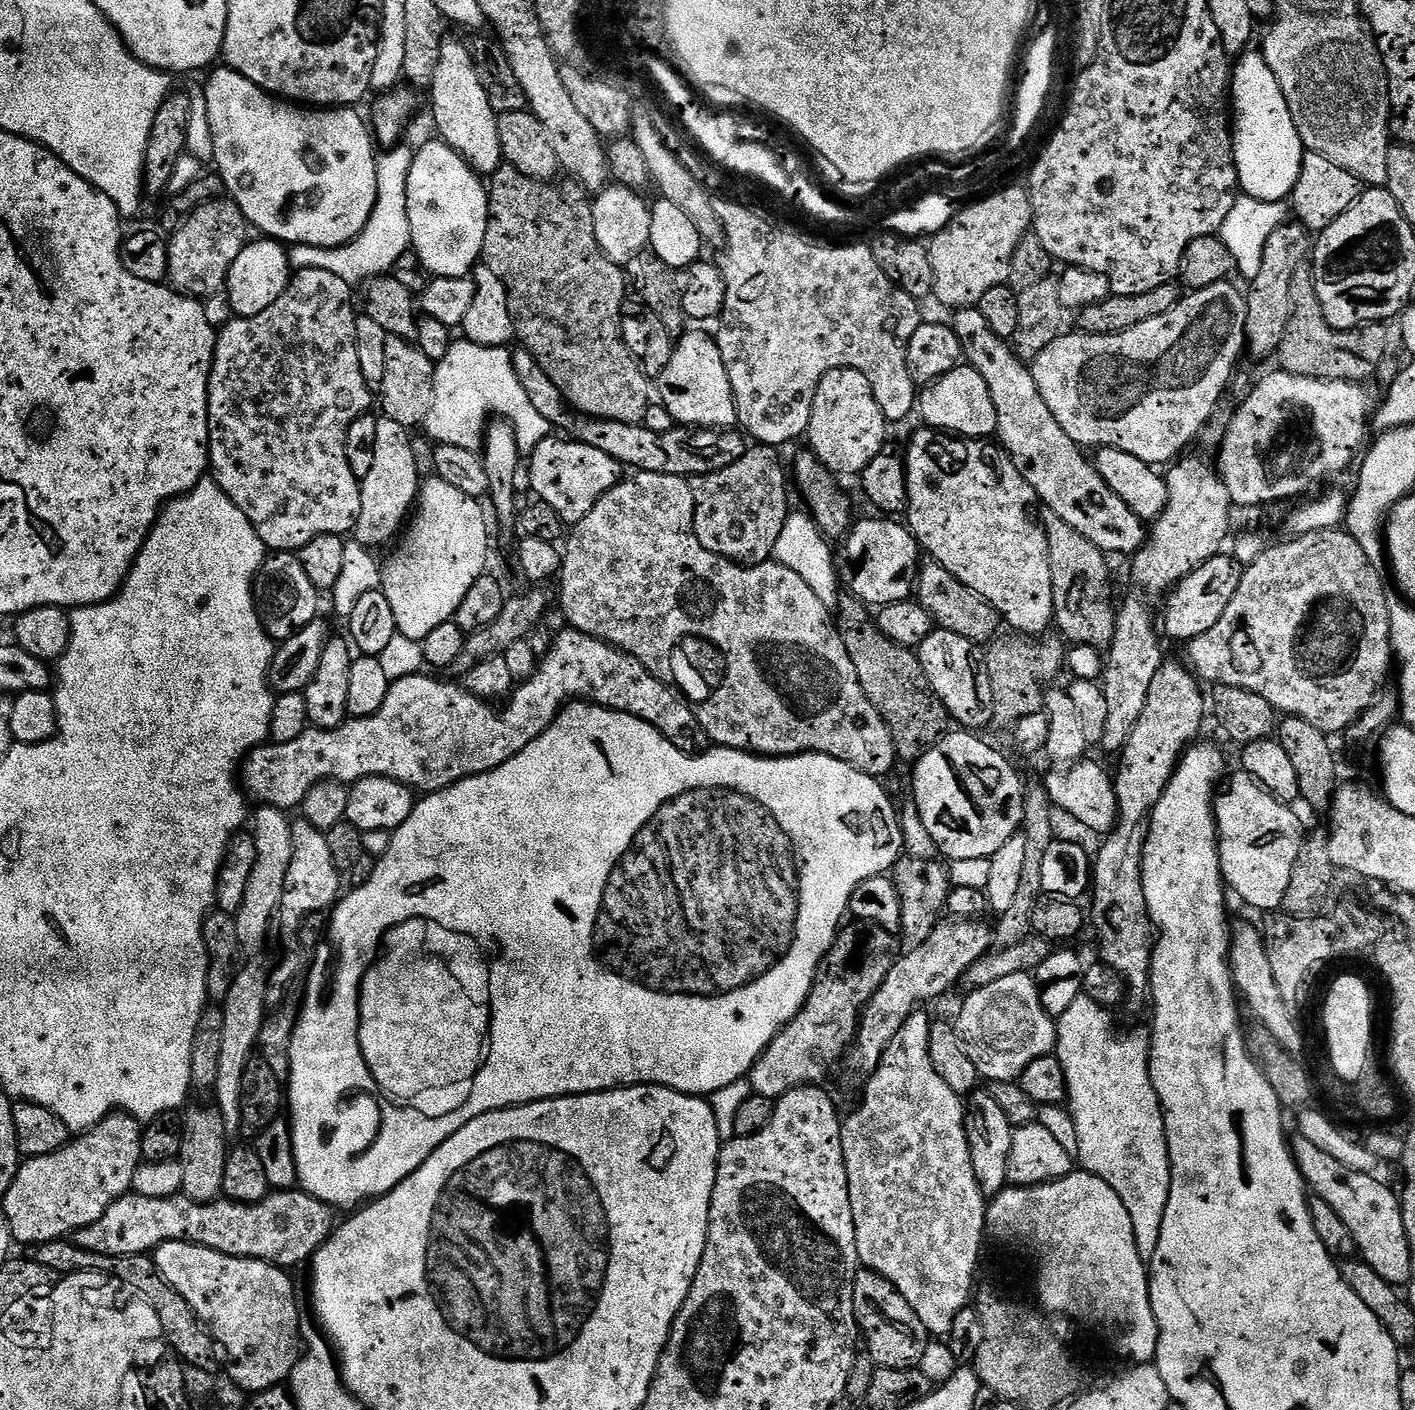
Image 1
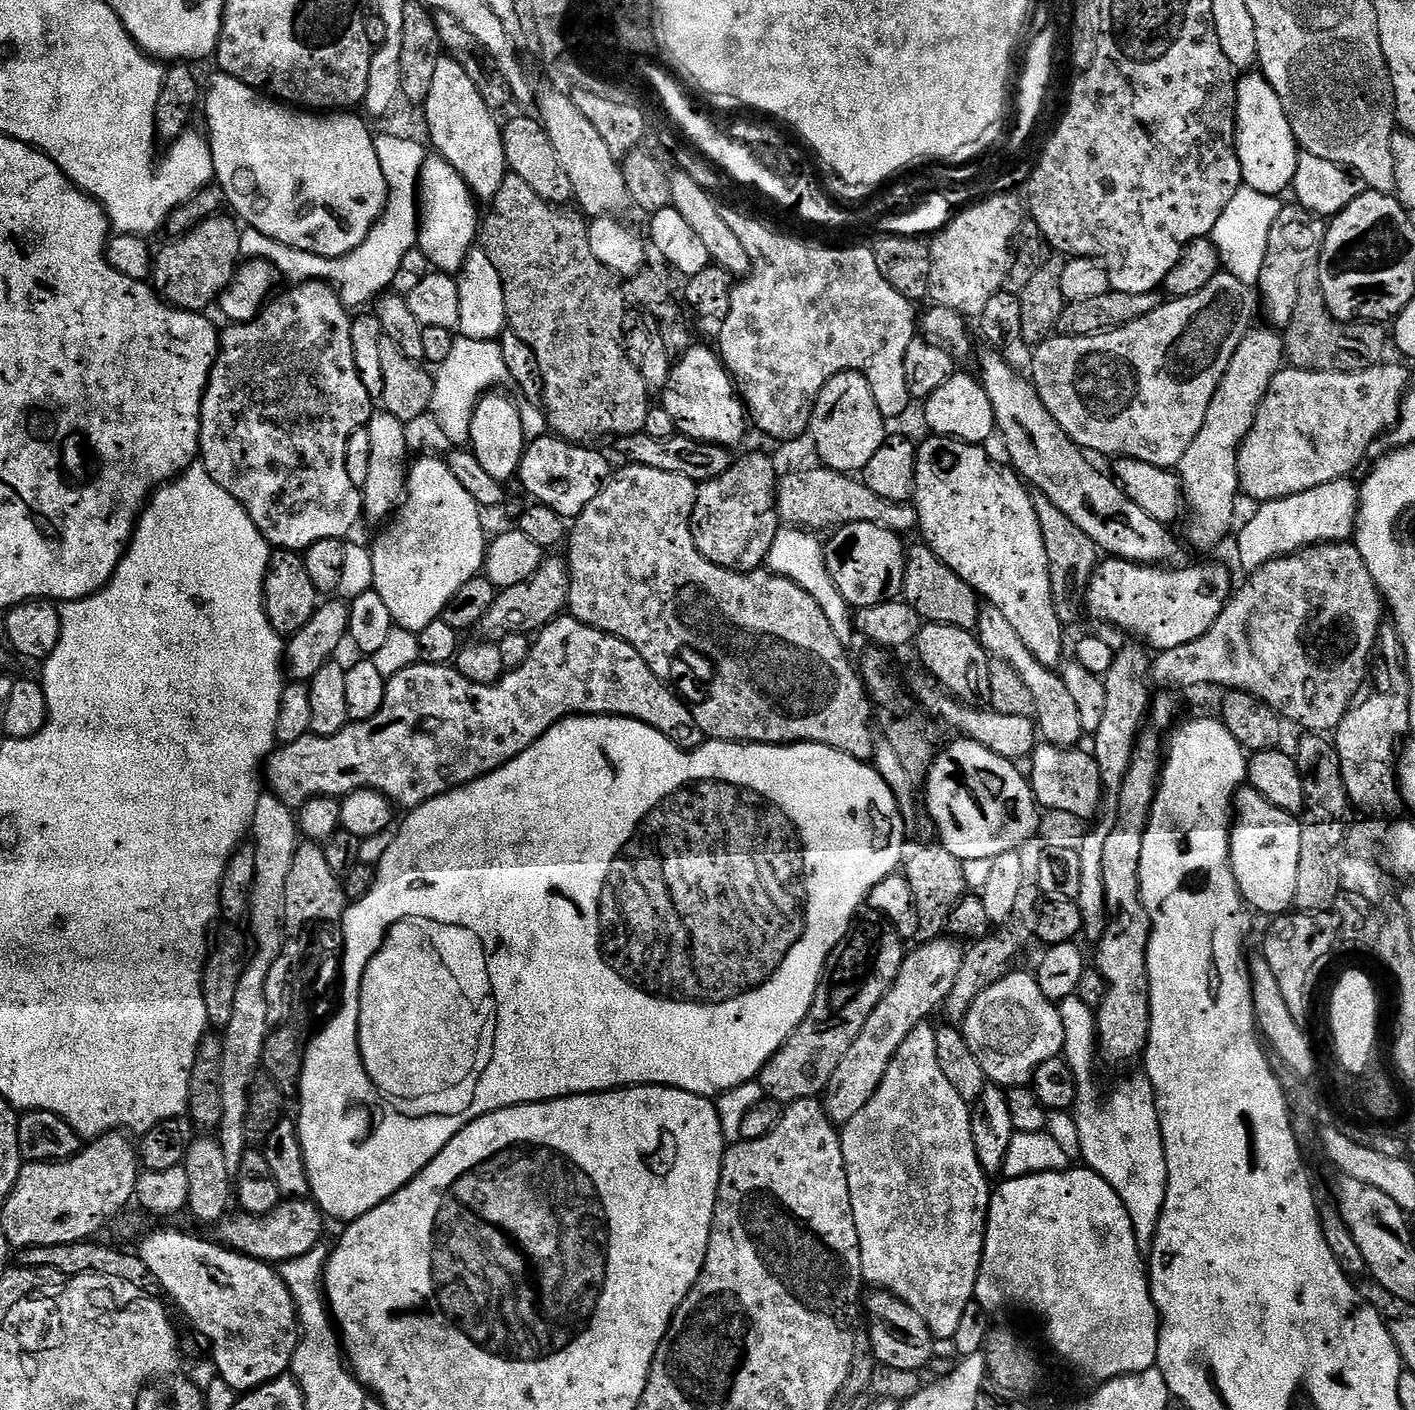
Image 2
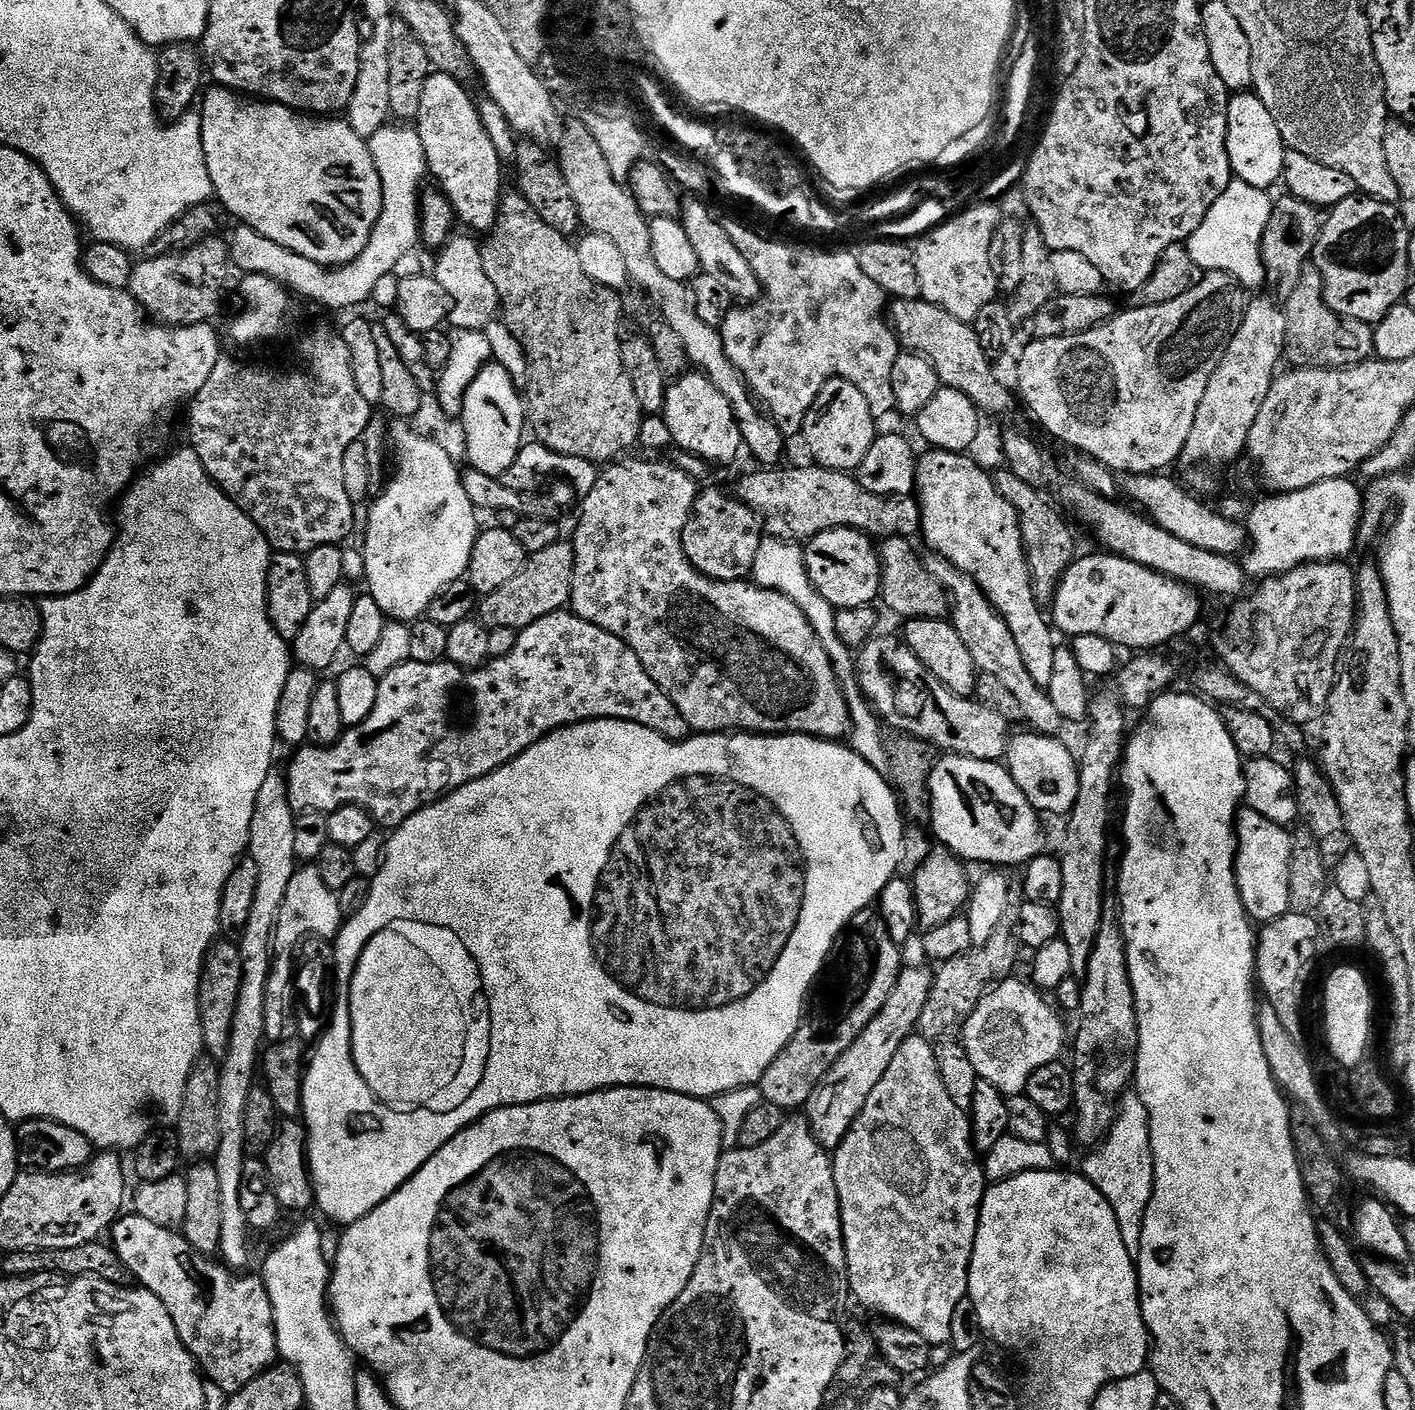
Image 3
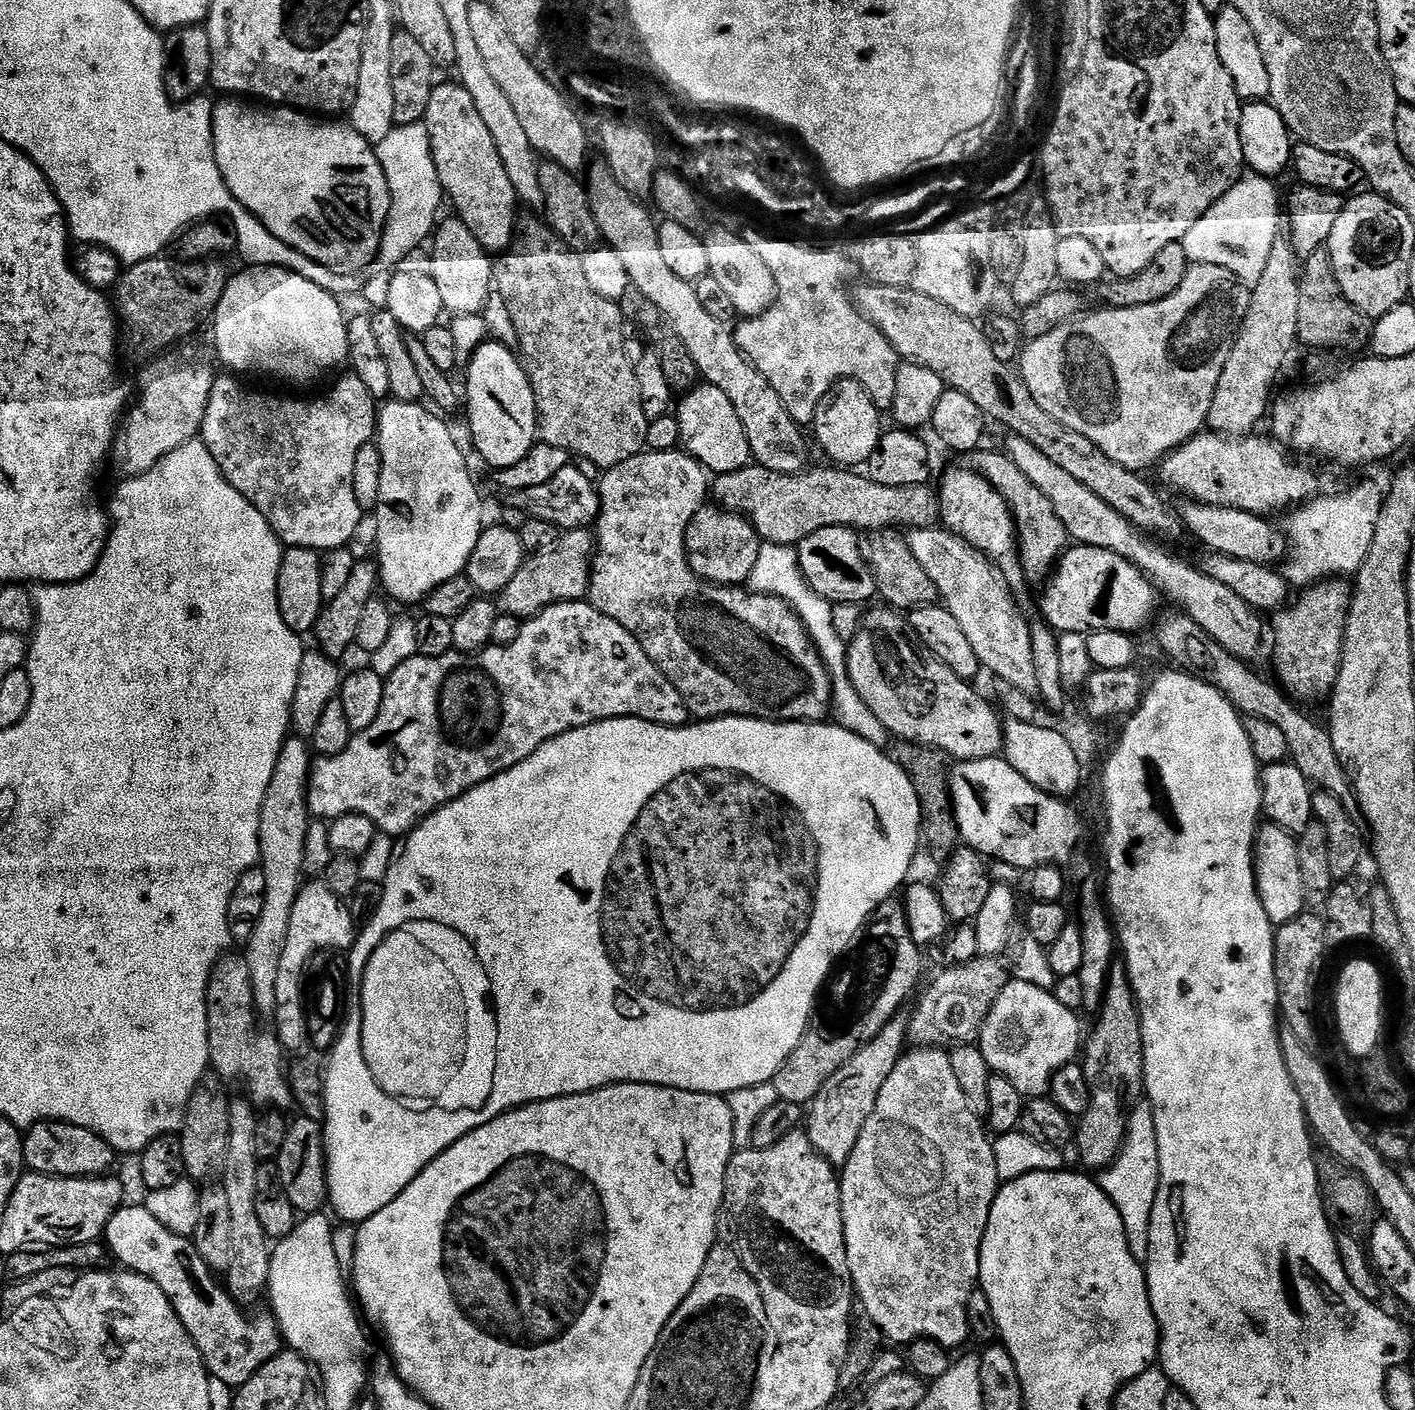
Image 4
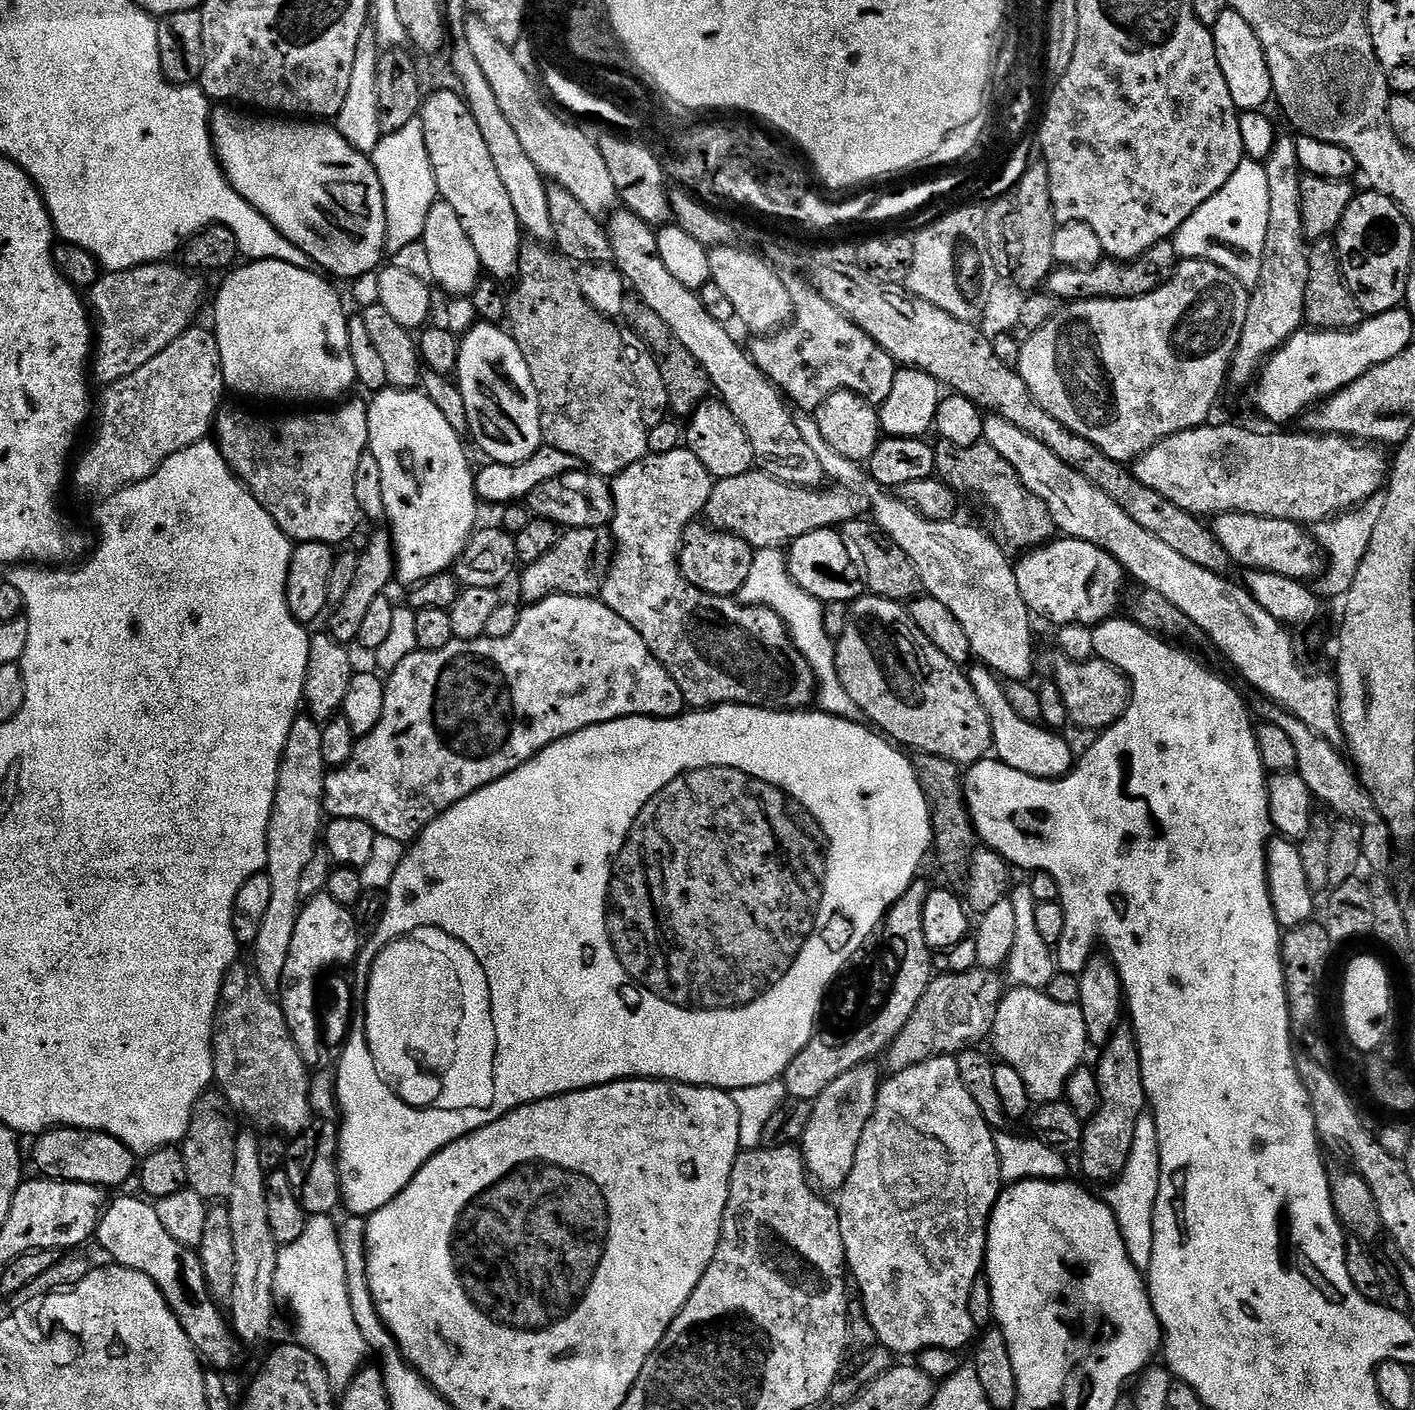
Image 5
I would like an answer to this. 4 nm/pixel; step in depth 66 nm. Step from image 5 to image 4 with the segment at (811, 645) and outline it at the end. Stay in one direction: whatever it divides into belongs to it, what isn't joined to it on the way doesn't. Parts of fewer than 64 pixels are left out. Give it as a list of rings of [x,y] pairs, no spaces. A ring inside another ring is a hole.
[[[767,542],[761,543],[760,553],[758,554],[758,562],[754,562],[754,570],[752,571],[752,579],[750,581],[751,591],[759,592],[765,596],[776,596],[783,600],[804,624],[804,629],[808,631],[808,635],[816,649],[820,653],[821,660],[824,661],[833,681],[834,681],[834,716],[840,727],[850,730],[854,734],[858,734],[862,738],[866,738],[866,742],[870,742],[876,748],[887,749],[889,747],[890,734],[886,730],[886,726],[882,726],[882,722],[878,720],[870,710],[870,706],[866,706],[866,702],[860,700],[860,695],[856,693],[856,688],[853,687],[852,681],[848,679],[848,670],[846,667],[846,640],[845,637],[839,636],[836,633],[836,628],[832,624],[832,609],[833,605],[824,597],[811,588],[804,581],[804,576],[800,573],[800,558],[795,547],[786,544],[770,544]]]

